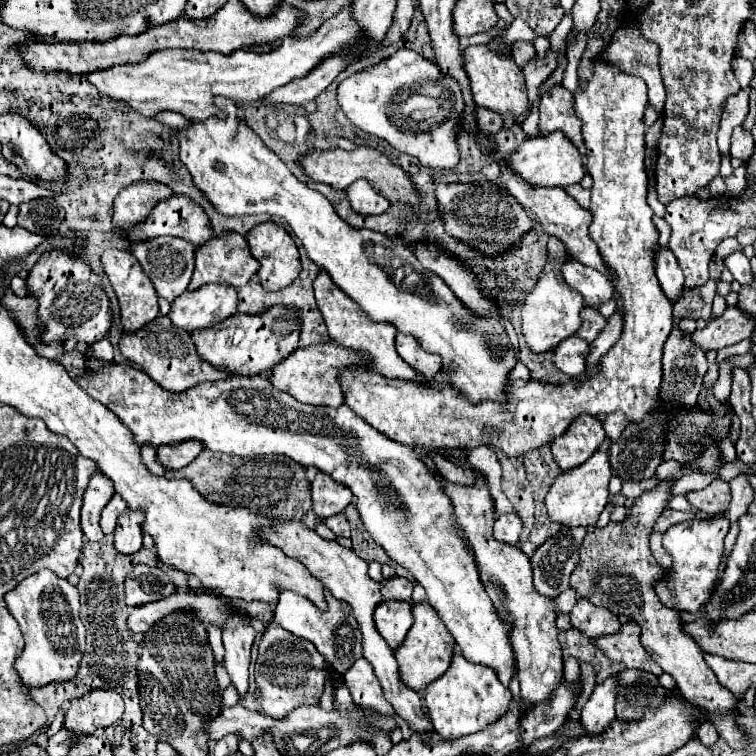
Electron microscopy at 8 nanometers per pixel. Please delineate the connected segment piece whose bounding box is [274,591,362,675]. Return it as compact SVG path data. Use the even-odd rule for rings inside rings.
M280 591L280 599L274 609L274 621L286 631L314 643L314 647L330 663L330 667L336 673L344 675L352 667L352 663L362 657L362 635L358 635L358 623L354 623L350 607L346 607L346 603L338 603L338 599L330 595L330 591L326 591L326 599L330 599L330 609L322 613L308 599L302 599L302 595Z

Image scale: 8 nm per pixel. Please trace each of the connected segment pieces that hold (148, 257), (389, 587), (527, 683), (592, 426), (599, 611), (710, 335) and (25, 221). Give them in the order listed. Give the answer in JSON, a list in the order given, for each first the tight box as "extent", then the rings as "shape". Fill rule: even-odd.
[{"extent":[130,237,196,303],"shape":[[[158,237],[158,239],[134,243],[130,247],[130,251],[138,257],[142,269],[146,271],[146,275],[154,283],[158,297],[162,297],[170,303],[178,295],[182,295],[186,291],[188,283],[190,283],[190,277],[192,277],[192,271],[194,271],[194,249],[196,247],[190,241],[178,239],[178,237]]]},{"extent":[382,575,412,601],"shape":[[[398,575],[390,577],[388,581],[382,583],[382,599],[384,601],[390,601],[390,599],[410,601],[412,599],[412,583]]]},{"extent":[442,475,562,713],"shape":[[[480,475],[474,487],[464,487],[456,483],[442,483],[446,495],[454,503],[454,511],[458,515],[458,525],[466,531],[472,553],[478,563],[480,579],[486,587],[488,597],[492,599],[498,615],[502,619],[514,623],[514,631],[510,633],[510,643],[514,647],[514,655],[518,659],[518,681],[522,691],[520,711],[526,713],[526,703],[538,703],[562,683],[562,645],[558,641],[554,601],[544,597],[532,585],[532,567],[530,559],[512,545],[498,543],[492,537],[494,527],[494,499],[488,491],[486,479]]]},{"extent":[552,413,606,471],"shape":[[[590,413],[578,415],[564,435],[552,441],[552,457],[562,471],[574,469],[580,463],[588,461],[594,451],[604,443],[606,433],[602,421]]]},{"extent":[570,599,620,639],"shape":[[[578,599],[578,603],[570,611],[570,623],[574,629],[586,633],[592,639],[616,633],[620,629],[616,615],[612,615],[604,607],[594,607],[588,599]]]},{"extent":[690,307,754,351],"shape":[[[728,307],[722,317],[710,321],[704,329],[690,333],[690,339],[702,351],[720,351],[742,339],[750,339],[754,329],[754,317],[742,313],[736,307]]]},{"extent":[18,199,64,235],"shape":[[[34,199],[34,203],[22,203],[18,209],[20,227],[38,235],[58,235],[58,227],[64,219],[64,209],[54,199]]]}]

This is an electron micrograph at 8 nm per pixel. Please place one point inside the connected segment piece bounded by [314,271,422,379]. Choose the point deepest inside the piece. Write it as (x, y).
(347, 324)

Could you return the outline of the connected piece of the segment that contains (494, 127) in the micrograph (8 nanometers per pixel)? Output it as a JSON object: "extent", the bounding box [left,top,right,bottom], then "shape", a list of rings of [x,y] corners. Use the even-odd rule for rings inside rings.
{"extent":[478,107,504,133],"shape":[[[486,107],[478,109],[478,129],[482,133],[498,133],[502,129],[502,123],[504,119],[496,111],[490,111]]]}

